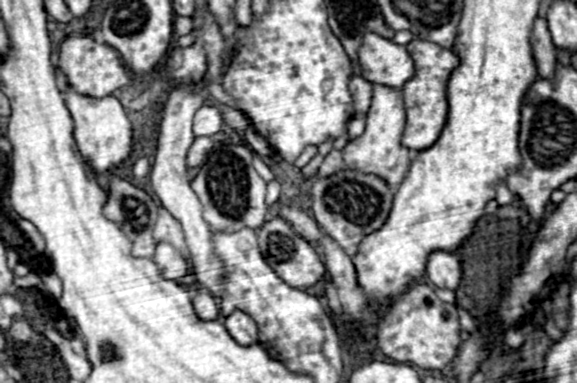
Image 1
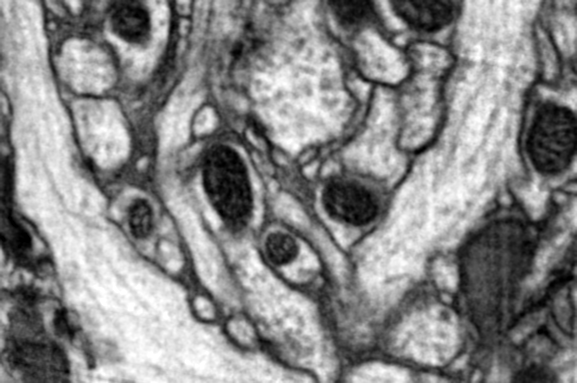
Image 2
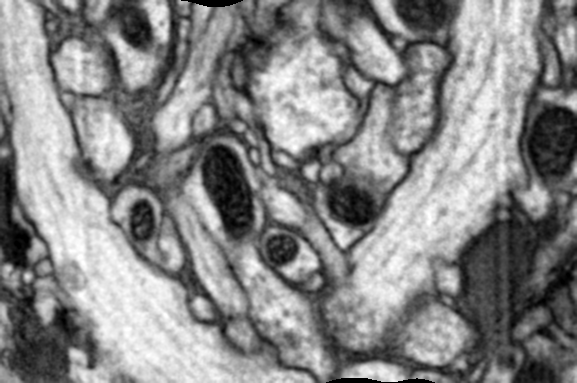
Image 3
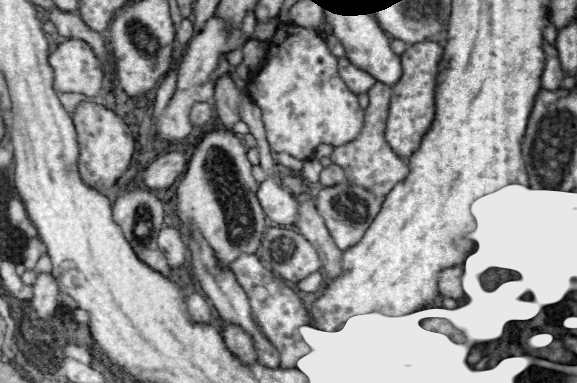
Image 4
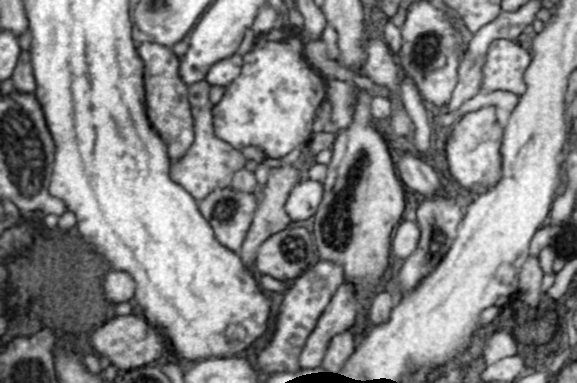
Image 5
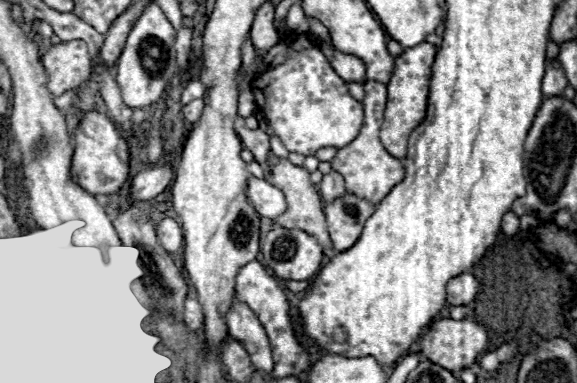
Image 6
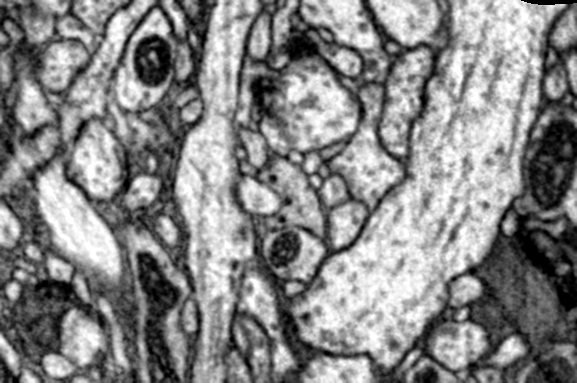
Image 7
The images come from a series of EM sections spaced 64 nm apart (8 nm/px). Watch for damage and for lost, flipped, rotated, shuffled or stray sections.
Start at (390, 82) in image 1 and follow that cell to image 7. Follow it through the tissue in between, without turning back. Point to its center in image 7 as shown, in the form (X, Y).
(342, 11)

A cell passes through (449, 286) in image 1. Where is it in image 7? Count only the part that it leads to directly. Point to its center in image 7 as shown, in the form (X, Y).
(467, 289)

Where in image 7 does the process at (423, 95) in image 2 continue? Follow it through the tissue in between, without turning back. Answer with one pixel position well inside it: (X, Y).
(405, 88)

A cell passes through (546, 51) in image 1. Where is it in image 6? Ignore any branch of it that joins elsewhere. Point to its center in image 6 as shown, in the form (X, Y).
(554, 83)

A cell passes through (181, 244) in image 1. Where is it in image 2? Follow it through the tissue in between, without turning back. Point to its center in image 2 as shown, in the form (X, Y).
(167, 228)

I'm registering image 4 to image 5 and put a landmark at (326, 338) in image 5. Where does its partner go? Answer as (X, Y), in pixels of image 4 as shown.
(250, 338)

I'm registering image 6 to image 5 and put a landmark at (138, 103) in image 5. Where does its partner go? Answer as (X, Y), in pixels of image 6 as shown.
(438, 103)

